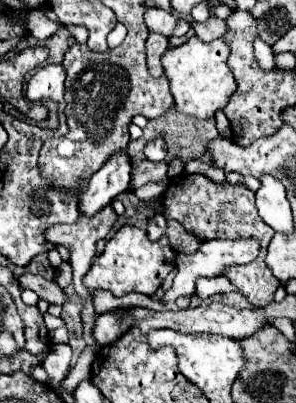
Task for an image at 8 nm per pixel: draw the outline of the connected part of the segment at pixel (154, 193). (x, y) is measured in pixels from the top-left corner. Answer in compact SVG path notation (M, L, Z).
M163 181L163 183L147 183L139 189L135 189L135 197L141 199L141 201L151 201L151 199L159 199L163 195L163 191L167 189L169 181Z

